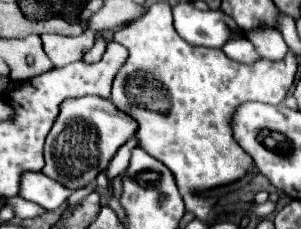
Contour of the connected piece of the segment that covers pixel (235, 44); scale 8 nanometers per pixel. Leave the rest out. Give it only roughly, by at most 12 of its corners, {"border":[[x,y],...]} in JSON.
{"border":[[229,40],[223,52],[237,62],[257,62],[261,56],[247,40]]}

